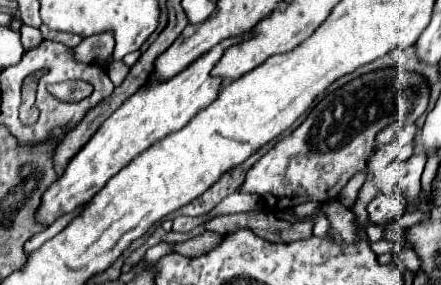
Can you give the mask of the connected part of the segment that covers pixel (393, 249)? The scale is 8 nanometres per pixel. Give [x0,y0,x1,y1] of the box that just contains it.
[371,239,401,256]

